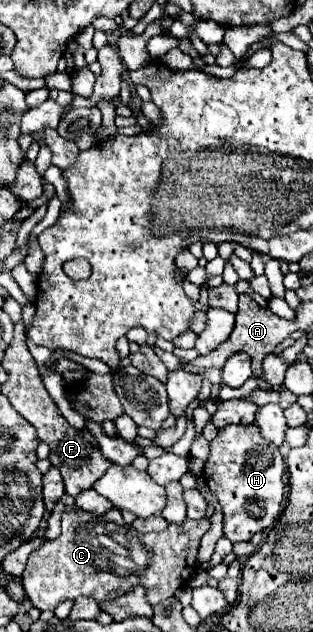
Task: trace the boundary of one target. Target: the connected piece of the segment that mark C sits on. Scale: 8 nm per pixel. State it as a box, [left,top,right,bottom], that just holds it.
[22,505,210,611]

